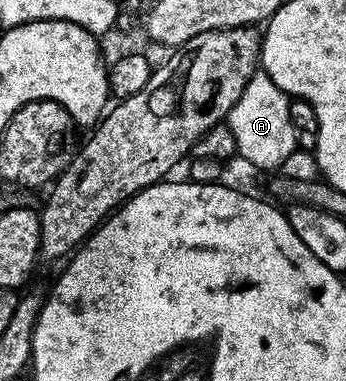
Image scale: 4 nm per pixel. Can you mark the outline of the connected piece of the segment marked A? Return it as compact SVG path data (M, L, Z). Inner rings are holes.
M259 68L248 80L240 100L231 108L228 124L232 128L232 136L236 136L237 157L243 158L250 166L258 170L274 172L284 164L289 154L299 145L299 135L293 126L291 99Z

